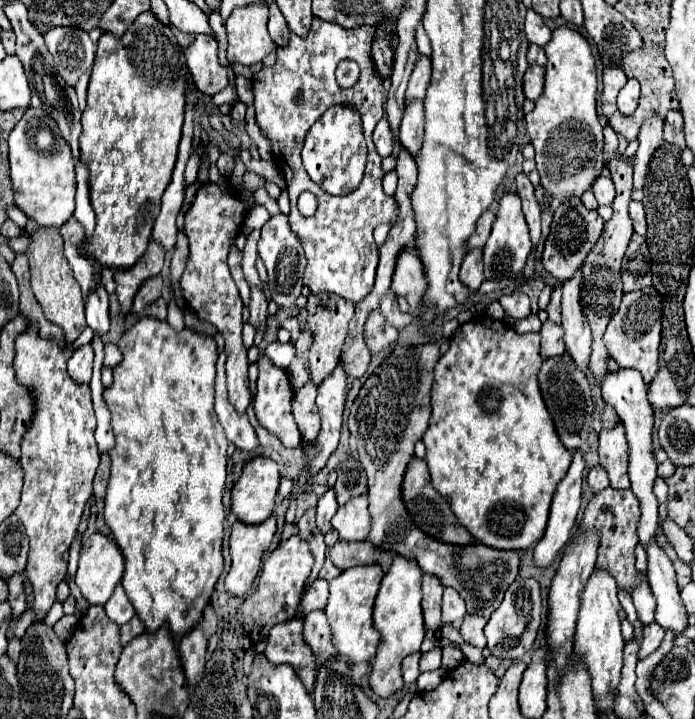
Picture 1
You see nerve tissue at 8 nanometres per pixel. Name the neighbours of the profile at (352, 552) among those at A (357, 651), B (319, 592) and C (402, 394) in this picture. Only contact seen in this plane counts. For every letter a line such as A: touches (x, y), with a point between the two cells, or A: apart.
A: touches (359, 565)
B: apart
C: touches (372, 544)

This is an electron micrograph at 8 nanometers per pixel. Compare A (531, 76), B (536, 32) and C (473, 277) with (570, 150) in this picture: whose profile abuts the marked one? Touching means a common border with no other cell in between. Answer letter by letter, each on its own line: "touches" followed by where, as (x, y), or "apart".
A: touches (542, 84)
B: touches (548, 40)
C: apart

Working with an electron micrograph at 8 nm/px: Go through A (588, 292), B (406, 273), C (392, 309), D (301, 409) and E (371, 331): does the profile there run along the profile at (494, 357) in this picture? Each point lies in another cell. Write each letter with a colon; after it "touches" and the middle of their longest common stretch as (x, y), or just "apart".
A: apart
B: apart
C: apart
D: apart
E: apart

